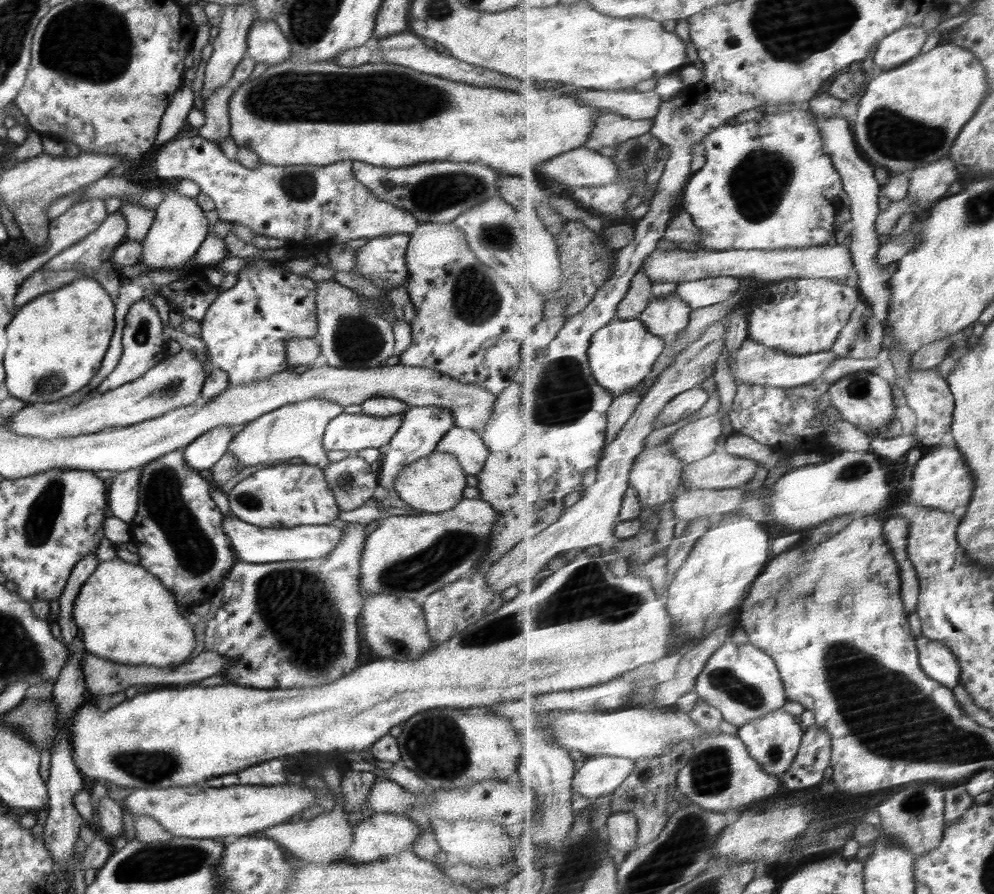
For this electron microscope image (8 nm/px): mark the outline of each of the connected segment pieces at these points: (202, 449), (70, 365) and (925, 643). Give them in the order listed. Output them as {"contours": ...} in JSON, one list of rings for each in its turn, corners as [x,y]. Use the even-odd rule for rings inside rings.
{"contours":[[[[218,426],[198,436],[184,447],[184,462],[196,470],[210,470],[226,453],[234,432],[232,427]]],[[[80,275],[72,282],[36,296],[18,308],[6,326],[7,347],[3,357],[6,388],[24,403],[53,403],[64,400],[95,377],[115,329],[115,302],[104,288],[90,277]]],[[[926,635],[918,637],[923,669],[932,678],[955,689],[962,682],[962,663],[952,648],[942,640],[932,639]]]]}

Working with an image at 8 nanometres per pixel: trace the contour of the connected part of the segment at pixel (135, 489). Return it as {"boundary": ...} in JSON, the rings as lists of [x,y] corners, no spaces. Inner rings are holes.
{"boundary":[[[141,467],[118,472],[108,481],[108,515],[130,524],[138,510]]]}

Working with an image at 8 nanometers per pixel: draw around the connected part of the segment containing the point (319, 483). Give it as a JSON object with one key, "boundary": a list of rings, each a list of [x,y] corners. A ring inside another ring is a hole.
{"boundary":[[[279,463],[262,468],[238,482],[226,498],[234,516],[264,528],[325,525],[336,520],[341,511],[326,483],[324,469],[306,463]]]}

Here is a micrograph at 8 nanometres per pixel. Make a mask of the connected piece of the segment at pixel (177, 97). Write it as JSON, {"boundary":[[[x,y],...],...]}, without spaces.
{"boundary":[[[183,85],[173,96],[173,100],[160,118],[158,134],[154,140],[155,148],[173,139],[186,123],[187,116],[194,107],[194,93],[189,86]]]}

